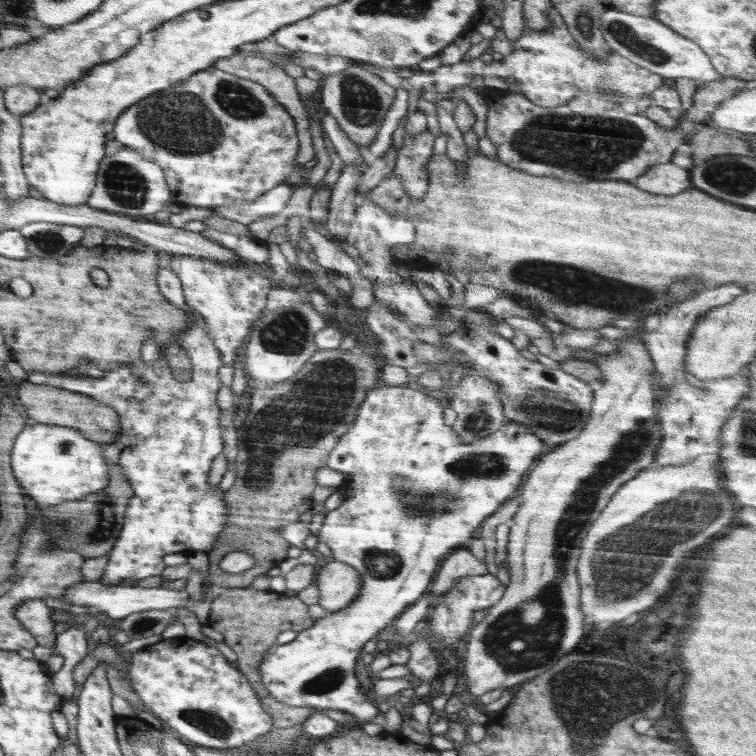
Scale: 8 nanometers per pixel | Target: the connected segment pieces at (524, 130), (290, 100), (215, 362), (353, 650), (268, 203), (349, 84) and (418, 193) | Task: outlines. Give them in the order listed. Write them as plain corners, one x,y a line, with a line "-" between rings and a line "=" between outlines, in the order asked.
723,77
722,82
706,82
696,88
694,104
688,108
681,117
676,129
664,129
654,120
639,115
626,113
618,102
606,98
595,97
590,93
582,93
565,105
554,108
538,106
526,98
522,92
501,93
496,89
487,89
485,102
489,108
486,118
486,135
496,148
498,160
511,169
524,171
532,176
560,178
564,182
594,182
594,181
630,181
634,182
645,173
648,168
659,164
671,162
676,148
686,142
694,133
695,125
703,126
708,117
720,103
738,94
738,89
744,87
748,80
740,78
=
236,52
228,58
219,58
218,61
214,62
213,67
223,70
225,73
235,74
240,78
247,78
248,80
257,82
264,86
274,99
283,105
288,113
290,113
290,116
295,122
300,145
299,153
296,155
296,166
303,168
303,165
315,156
312,147
309,120
303,103
298,95
298,91
296,90
295,78
289,76
285,71
283,71
282,65
274,63
272,59
265,59
264,57
257,57
256,55
244,55
244,53
=
194,322
189,325
189,330
181,333
176,339
173,338
173,342
177,342
181,348
183,348
184,356
188,356
191,361
191,371
193,372
192,377
188,382
177,381
171,376
171,369
166,363
165,357
156,360
155,362
144,362
141,358
132,364
132,366
123,365
118,369
112,371
106,371
106,375
102,378
92,378
87,377
86,380
79,376
50,376
50,374
29,374
28,381
36,385
52,386
58,389
63,389
70,392
78,392
84,394
90,398
94,398
97,402
102,402
107,406
110,406
116,414
120,415
120,436
116,438
113,442
108,444
102,443
102,453
104,453
105,462
109,466
118,464
123,471
123,474
130,481
132,485
133,495
126,505
126,512
124,513
124,524
119,534
119,539
116,544
110,550
108,556
108,562
106,568
99,581
105,585
134,585
137,584
142,578
148,578
148,576
158,576
163,574
165,569
165,564
162,562
162,557
166,554
178,554
178,553
194,553
194,552
210,552
216,544
216,538
222,534
224,526
228,524
228,505
226,505
226,499
224,499
225,494
218,489
218,485
210,485
208,483
209,473
211,470
212,462
214,458
222,453
223,450
223,440
220,430
219,415
221,410
217,406
217,394
221,389
220,380
218,378
218,372
220,368
223,368
223,363
221,360
221,353
214,346
213,341
207,336
205,328
202,324
=
378,384
369,390
364,403
358,408
356,420
351,423
350,430
344,436
340,436
340,440
330,451
327,463
328,468
344,473
346,476
344,476
345,480
341,486
350,485
352,492
344,497
344,500
336,510
332,510
324,516
317,538
319,542
324,542
330,548
333,560
352,566
360,574
362,587
358,589
358,595
356,595
354,602
348,603
339,612
328,612
324,616
317,616
314,624
309,626
308,629
300,631
294,640
288,642
286,645
274,646
272,652
268,656
264,655
262,660
260,660
259,671
260,678
262,678
261,681
264,683
264,687
268,689
268,692
276,700
280,701
280,703
292,707
342,710
352,714
359,722
363,723
378,718
380,711
383,710
371,703
364,693
360,693
360,682
358,681
358,676
356,676
356,662
359,662
358,658
365,654
363,652
364,644
376,637
385,626
388,626
393,620
397,620
404,611
414,604
416,600
421,598
422,594
428,590
430,582
434,581
437,576
436,564
438,559
442,558
444,554
448,555
456,549
467,546
476,535
476,532
480,531
480,525
483,521
492,513
495,513
506,500
519,493
526,474
532,468
533,461
542,455
544,441
536,437
528,427
524,427
524,425
520,425
516,421
507,421
496,432
480,438
473,443
463,443
462,439
456,436
454,429
443,422
443,410
444,408
434,398
418,390
=
282,183
248,204
217,206
214,209
216,214
222,218
230,218
230,220
248,225
250,222
266,218
266,216
274,216
274,214
284,210
292,192
290,184
=
352,61
352,68
342,70
338,74
327,75
321,81
322,106
325,112
336,118
338,127
348,135
354,145
365,151
374,142
376,134
380,131
388,108
396,98
396,89
384,82
380,76
366,70
362,61
=
423,131
414,138
404,138
397,152
394,172
400,176
410,202
418,202
428,190
428,160
433,152
435,136

